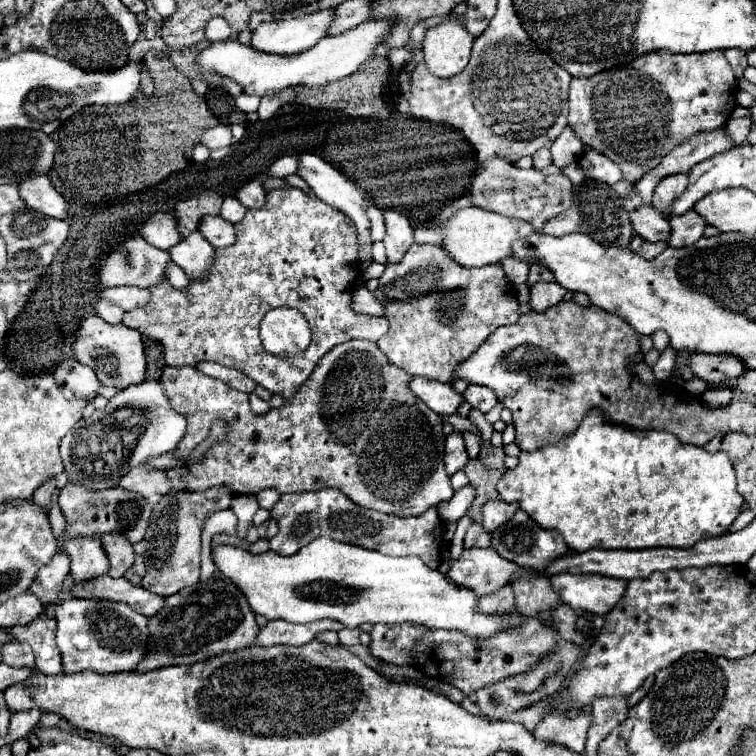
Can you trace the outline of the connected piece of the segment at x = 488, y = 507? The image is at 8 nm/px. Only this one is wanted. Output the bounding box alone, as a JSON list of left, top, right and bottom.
[483,500,519,532]

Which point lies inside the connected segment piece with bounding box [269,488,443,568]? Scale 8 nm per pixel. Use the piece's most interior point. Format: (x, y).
(330, 512)

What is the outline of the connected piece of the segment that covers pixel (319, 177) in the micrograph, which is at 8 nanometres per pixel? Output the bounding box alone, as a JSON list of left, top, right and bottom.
[297,154,373,271]

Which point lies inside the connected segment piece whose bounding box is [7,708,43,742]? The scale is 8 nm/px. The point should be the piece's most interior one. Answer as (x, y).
(21, 722)

